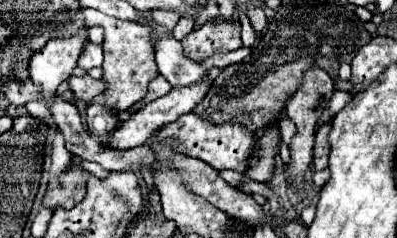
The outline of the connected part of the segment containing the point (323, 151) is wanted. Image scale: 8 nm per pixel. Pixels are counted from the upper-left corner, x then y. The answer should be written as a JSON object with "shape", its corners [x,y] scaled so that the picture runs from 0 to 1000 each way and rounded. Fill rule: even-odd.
{"shape":[[[814,517],[798,534],[798,559],[793,559],[793,626],[788,626],[788,710],[804,718],[804,710],[819,710],[824,702],[824,676],[829,676],[829,592],[824,592],[824,567],[834,550],[834,517]]]}

